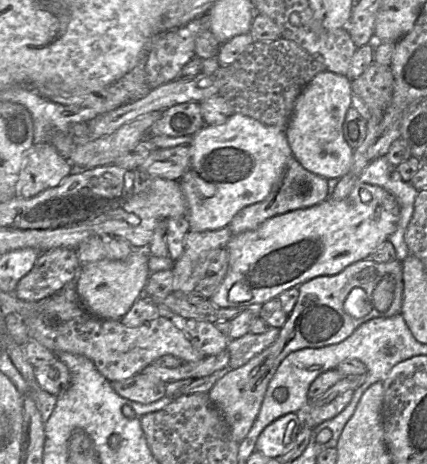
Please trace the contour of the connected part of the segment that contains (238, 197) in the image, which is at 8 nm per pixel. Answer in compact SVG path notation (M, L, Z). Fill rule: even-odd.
M235 113L224 123L204 125L192 136L190 161L178 180L186 200L186 220L189 231L213 231L227 227L243 208L264 200L284 176L287 164L294 157L288 144L285 129L265 125L251 117Z

